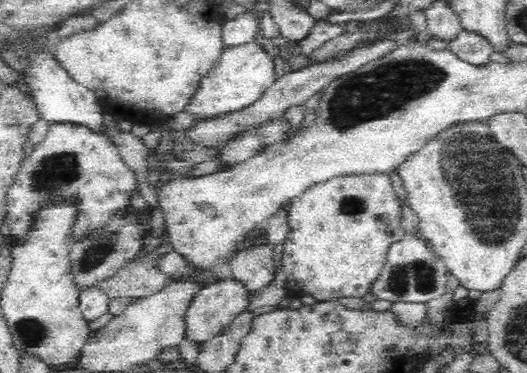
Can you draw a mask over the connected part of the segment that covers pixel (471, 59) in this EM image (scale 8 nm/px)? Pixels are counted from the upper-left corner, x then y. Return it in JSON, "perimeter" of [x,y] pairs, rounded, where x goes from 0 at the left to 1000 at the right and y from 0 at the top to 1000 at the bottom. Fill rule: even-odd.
{"perimeter":[[[880,80],[850,121],[850,129],[869,155],[896,174],[920,174],[937,158],[935,134],[922,110]]]}

